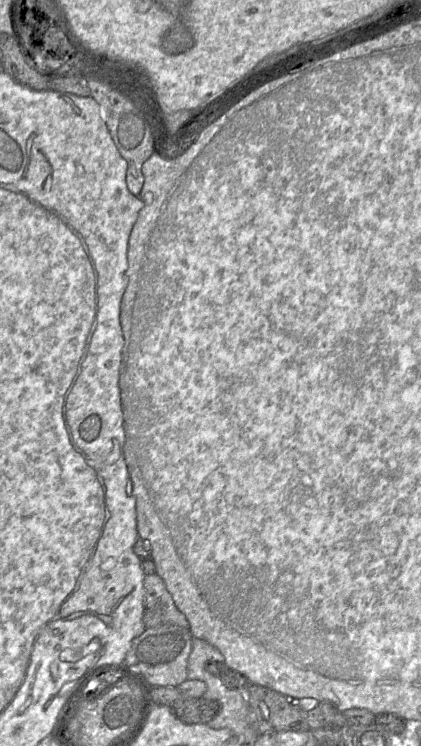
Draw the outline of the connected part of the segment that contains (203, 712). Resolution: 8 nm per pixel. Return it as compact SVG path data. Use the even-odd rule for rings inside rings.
M179 696L173 703L173 712L185 724L206 724L213 719L220 710L217 701L203 697L191 698Z

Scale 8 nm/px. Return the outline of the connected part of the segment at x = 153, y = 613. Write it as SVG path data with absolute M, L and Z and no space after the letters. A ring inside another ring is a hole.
M156 573L145 575L145 611L143 622L146 628L169 624L189 629L186 616L178 610L163 579Z

